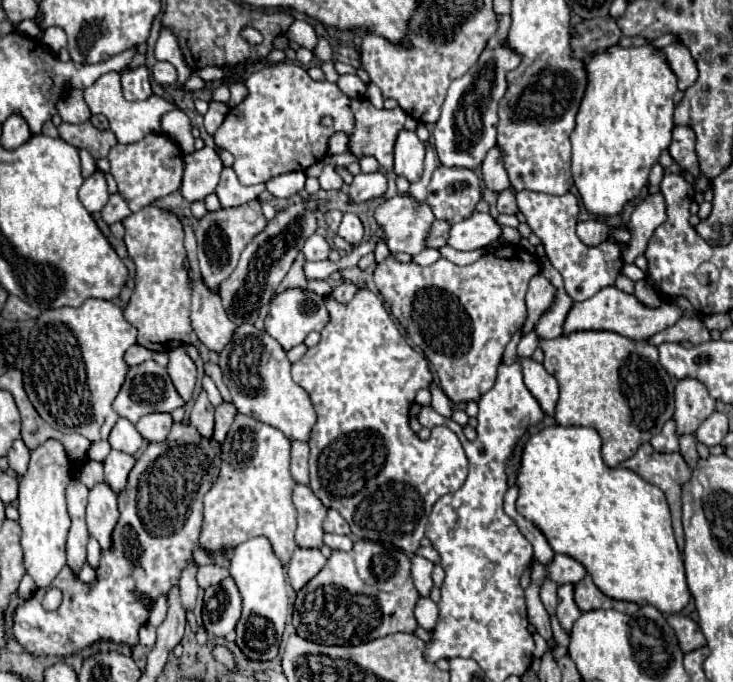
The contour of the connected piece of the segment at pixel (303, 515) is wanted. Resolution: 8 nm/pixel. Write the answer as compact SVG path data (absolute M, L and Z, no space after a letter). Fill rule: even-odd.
M296 484L292 494L294 506L298 510L298 528L296 544L302 548L320 548L322 546L322 522L326 518L326 506L314 496L310 486Z

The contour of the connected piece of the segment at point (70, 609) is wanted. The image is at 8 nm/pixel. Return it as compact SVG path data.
M174 422L164 442L148 444L130 470L126 488L118 492L120 518L112 532L112 548L102 550L100 566L96 568L96 580L90 584L80 582L74 570L64 566L50 584L60 588L64 594L60 608L56 612L46 612L40 602L48 588L38 588L10 614L14 640L34 656L74 656L96 642L114 642L134 648L138 644L138 630L148 622L150 616L150 608L142 604L140 596L150 598L152 604L158 600L158 596L166 596L166 592L170 592L170 588L180 582L182 570L188 564L194 564L194 550L204 550L198 540L202 532L202 498L212 488L214 480L218 480L218 468L222 460L220 456L210 456L218 452L220 448L212 448L208 442L204 446L200 432L192 424L184 422Z

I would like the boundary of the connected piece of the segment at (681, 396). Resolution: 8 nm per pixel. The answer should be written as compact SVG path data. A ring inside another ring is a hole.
M678 380L676 390L676 412L674 420L678 434L694 434L698 426L714 412L716 400L706 392L706 386L698 380Z

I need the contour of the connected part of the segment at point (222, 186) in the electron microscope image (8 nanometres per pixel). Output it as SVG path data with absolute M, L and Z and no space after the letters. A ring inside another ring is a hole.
M224 166L216 194L220 198L220 204L228 208L228 206L240 206L244 202L250 202L250 200L258 198L260 192L264 192L264 190L266 190L264 184L258 184L258 186L240 184L238 178L236 178L236 172L232 168Z

